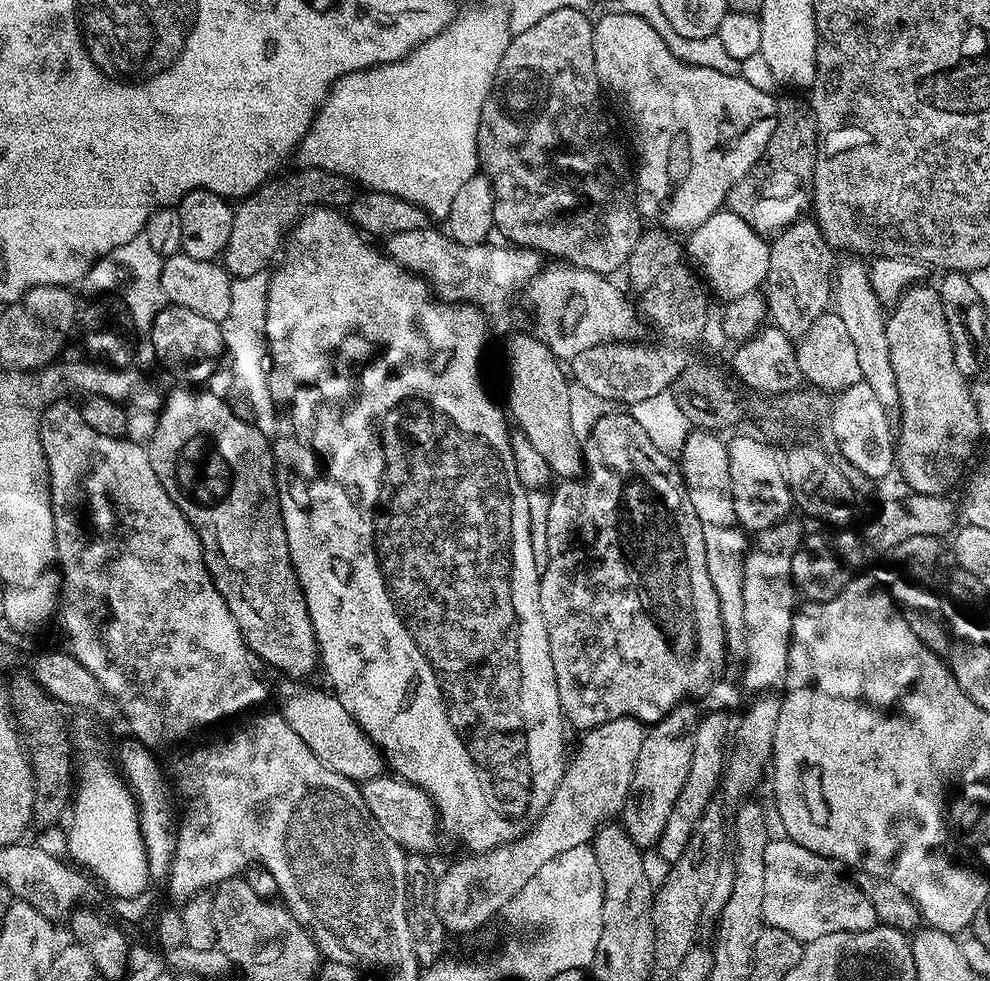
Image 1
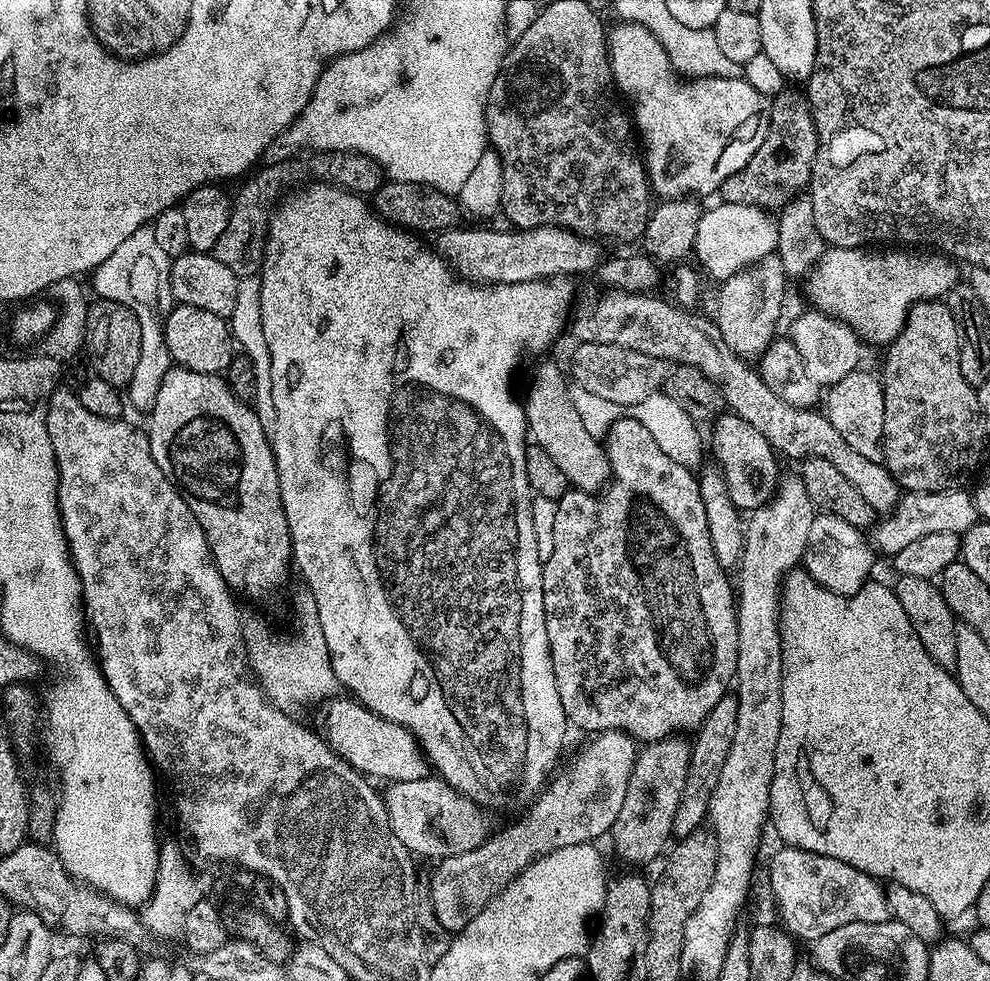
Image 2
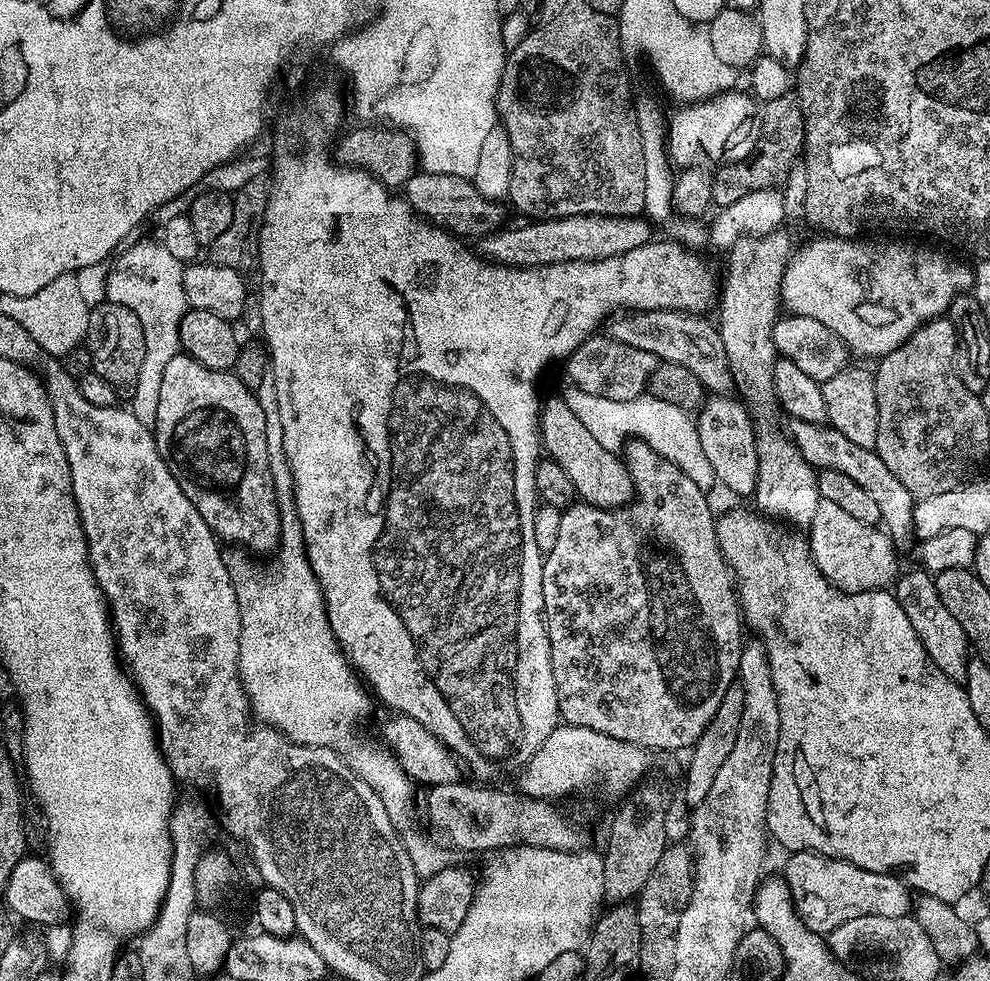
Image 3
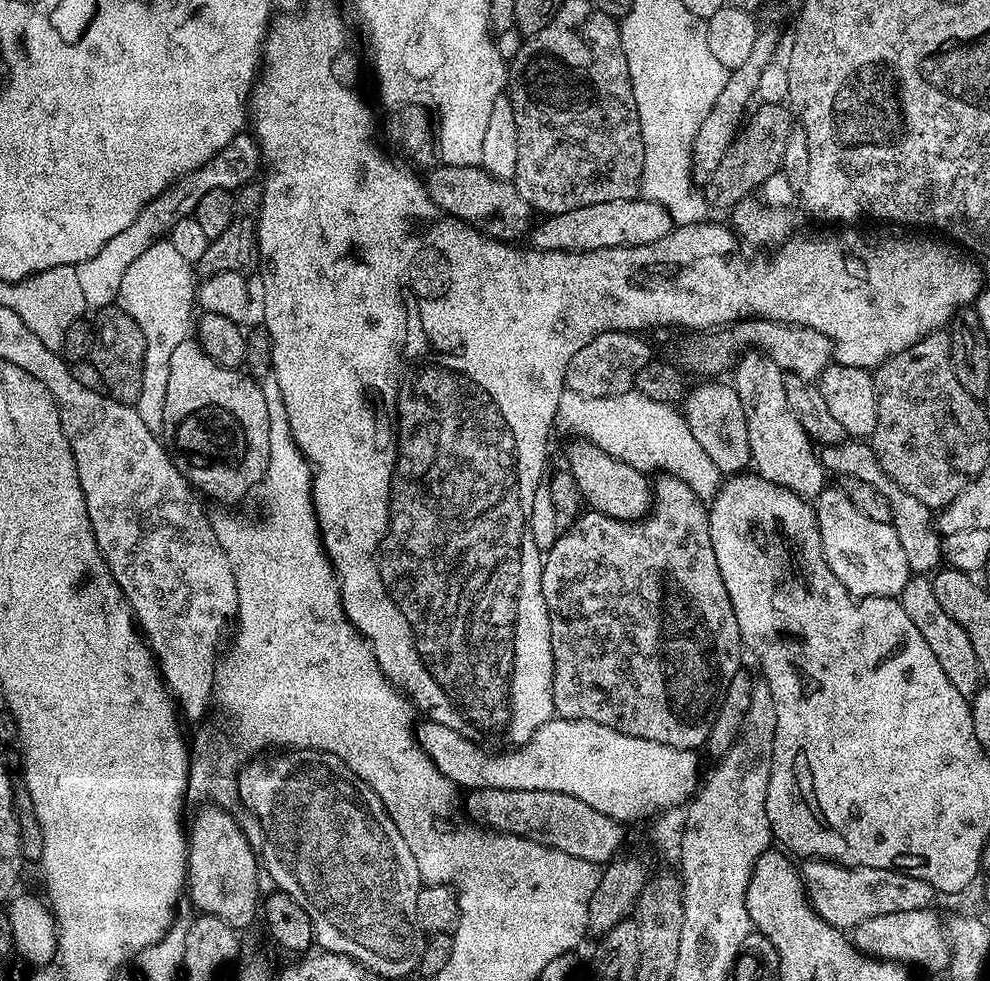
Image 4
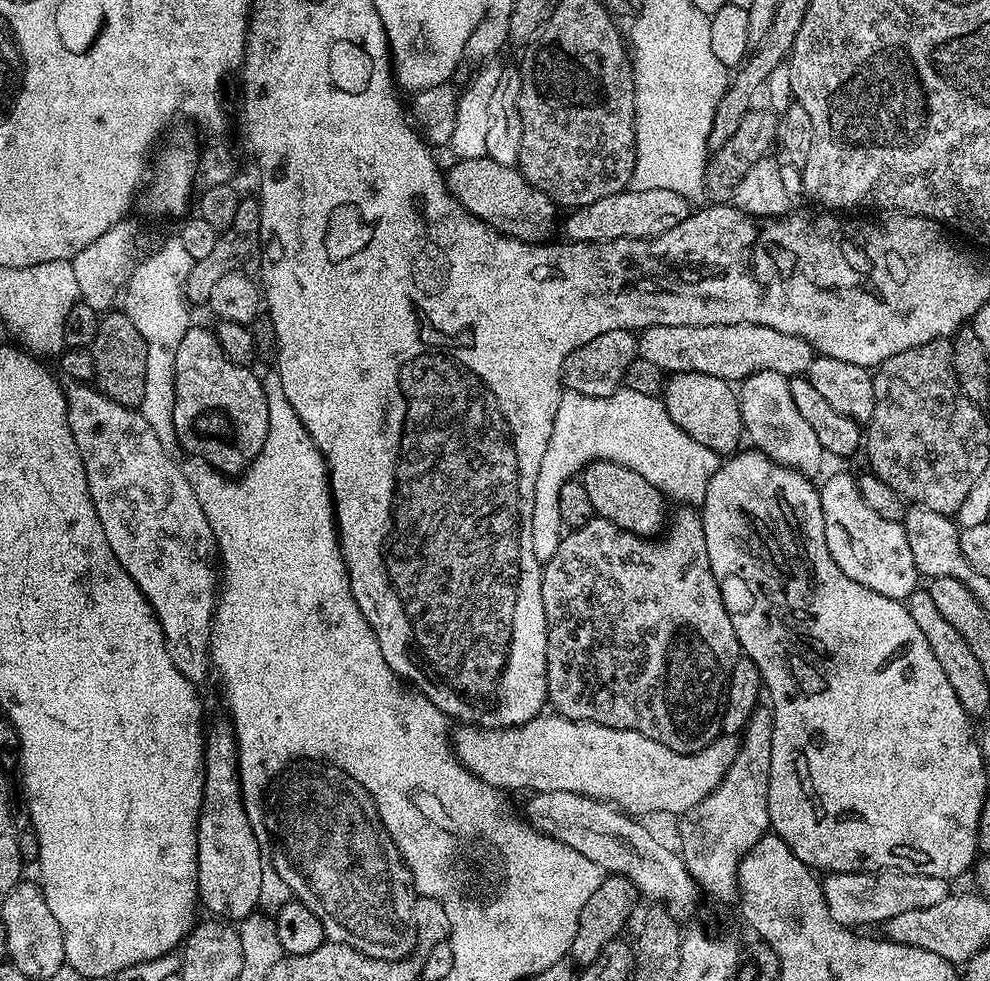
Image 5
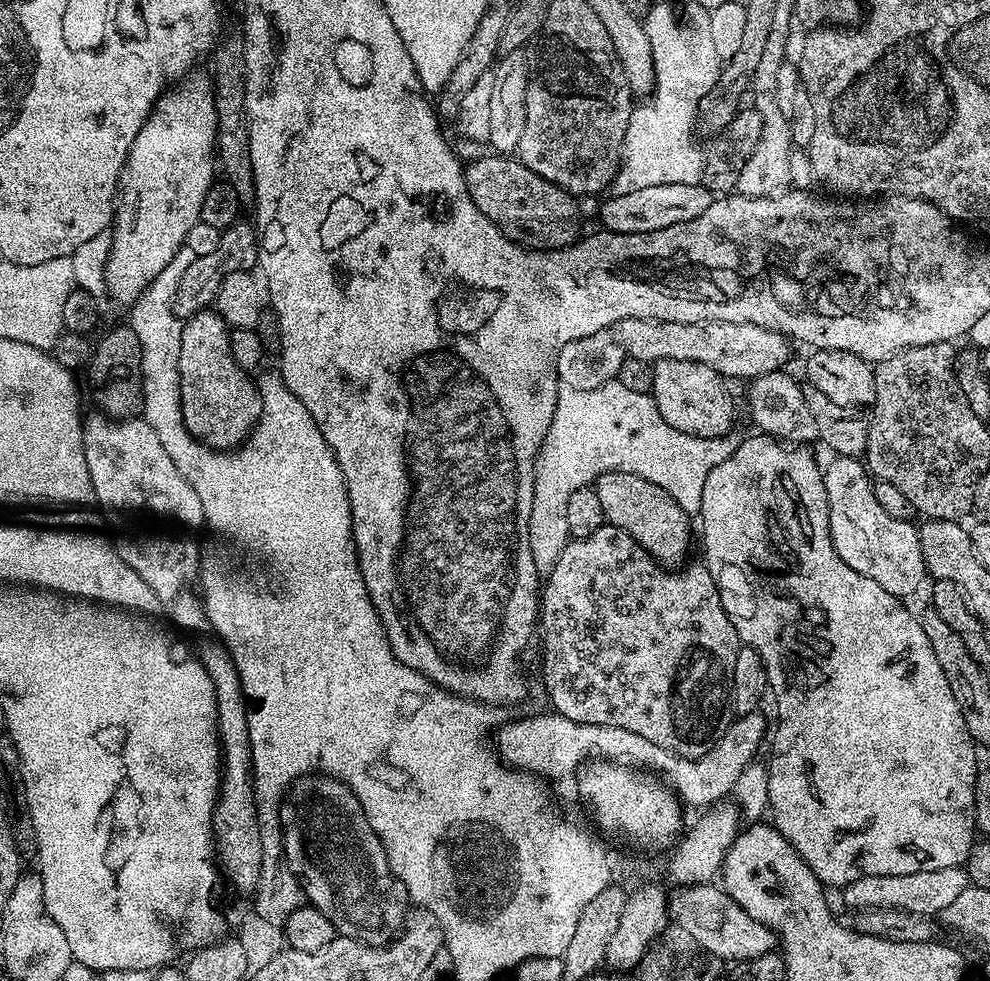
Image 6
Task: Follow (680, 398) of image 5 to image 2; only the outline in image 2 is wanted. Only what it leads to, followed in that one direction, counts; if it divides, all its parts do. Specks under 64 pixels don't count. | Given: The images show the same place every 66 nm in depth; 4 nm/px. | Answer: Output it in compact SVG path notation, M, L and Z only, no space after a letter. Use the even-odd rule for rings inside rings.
M731 412L721 413L713 421L712 452L716 455L715 467L724 475L728 487L728 497L734 502L738 510L755 510L768 503L776 490L778 475L776 476L777 453L762 438L757 429L745 420Z

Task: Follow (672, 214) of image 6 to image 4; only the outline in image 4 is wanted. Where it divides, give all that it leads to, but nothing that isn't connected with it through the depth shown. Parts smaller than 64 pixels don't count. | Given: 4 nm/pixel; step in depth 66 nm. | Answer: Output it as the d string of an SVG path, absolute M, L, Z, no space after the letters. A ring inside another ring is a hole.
M643 198L598 202L594 206L566 210L557 216L545 215L541 220L544 221L530 232L531 247L539 252L593 252L626 245L648 245L665 237L674 227L670 212Z

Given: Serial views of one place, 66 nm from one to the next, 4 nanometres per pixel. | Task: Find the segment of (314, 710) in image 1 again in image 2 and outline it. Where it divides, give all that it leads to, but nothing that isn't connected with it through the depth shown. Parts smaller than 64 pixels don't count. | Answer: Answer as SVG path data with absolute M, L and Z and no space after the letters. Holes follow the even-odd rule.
M332 698L323 705L324 729L322 735L329 748L349 764L355 772L365 777L377 776L383 782L414 782L429 775L430 765L420 745L412 736L412 731L403 724L395 724L365 708L355 699Z

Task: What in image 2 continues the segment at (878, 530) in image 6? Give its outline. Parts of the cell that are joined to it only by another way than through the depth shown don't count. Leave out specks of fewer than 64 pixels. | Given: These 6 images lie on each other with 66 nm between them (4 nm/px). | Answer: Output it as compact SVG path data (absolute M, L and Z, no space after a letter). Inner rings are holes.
M820 512L814 522L810 522L810 538L806 538L802 567L810 574L810 578L814 578L814 582L826 590L839 596L852 596L869 583L872 552L873 545L861 529L850 526L850 522L842 522L842 518L834 514Z

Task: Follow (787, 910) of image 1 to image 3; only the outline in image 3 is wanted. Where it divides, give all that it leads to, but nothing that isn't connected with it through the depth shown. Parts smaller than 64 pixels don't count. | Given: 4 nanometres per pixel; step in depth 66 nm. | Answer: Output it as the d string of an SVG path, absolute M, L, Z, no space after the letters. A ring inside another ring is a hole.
M794 852L787 858L782 879L788 883L800 920L812 932L827 934L842 926L842 922L866 918L866 914L878 914L882 918L907 916L913 907L910 889L898 876L862 870L850 862L817 852Z

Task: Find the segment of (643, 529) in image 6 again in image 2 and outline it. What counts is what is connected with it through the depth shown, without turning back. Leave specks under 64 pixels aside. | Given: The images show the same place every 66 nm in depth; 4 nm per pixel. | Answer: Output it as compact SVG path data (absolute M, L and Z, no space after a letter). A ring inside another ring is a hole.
M552 360L542 361L532 372L532 381L528 384L528 393L522 396L522 403L531 443L542 446L542 450L550 454L550 459L562 469L562 474L566 474L573 489L595 493L601 491L612 475L612 468L608 465L603 443L592 436L590 430L586 430L582 418L578 418L578 410L574 410L565 369L563 372Z

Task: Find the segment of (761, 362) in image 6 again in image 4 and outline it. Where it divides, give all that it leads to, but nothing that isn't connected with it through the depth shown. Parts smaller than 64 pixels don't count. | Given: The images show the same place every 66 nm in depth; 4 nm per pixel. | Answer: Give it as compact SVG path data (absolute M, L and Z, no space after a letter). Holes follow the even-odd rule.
M744 318L723 330L708 330L697 336L700 336L697 340L688 340L681 346L678 364L685 373L697 372L698 375L704 376L700 378L716 378L720 376L718 375L719 372L724 372L727 368L729 371L735 365L741 353L748 347L765 352L779 368L784 369L785 373L800 376L809 382L819 381L822 370L826 370L834 360L832 343L828 341L826 334L818 334L818 330L810 330L806 326L798 326L797 324L780 324L777 320Z

